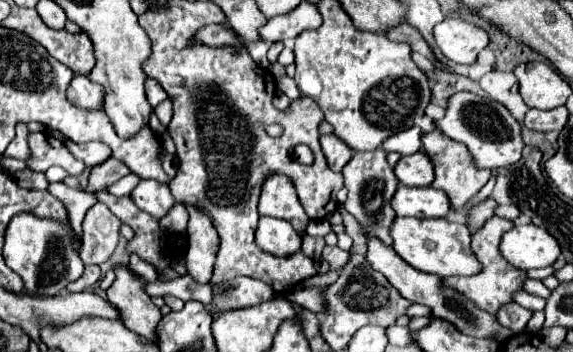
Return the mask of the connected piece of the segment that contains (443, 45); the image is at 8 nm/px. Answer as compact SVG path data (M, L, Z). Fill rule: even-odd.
M445 18L435 26L435 40L449 60L459 64L473 64L477 54L489 44L489 34L465 20Z

